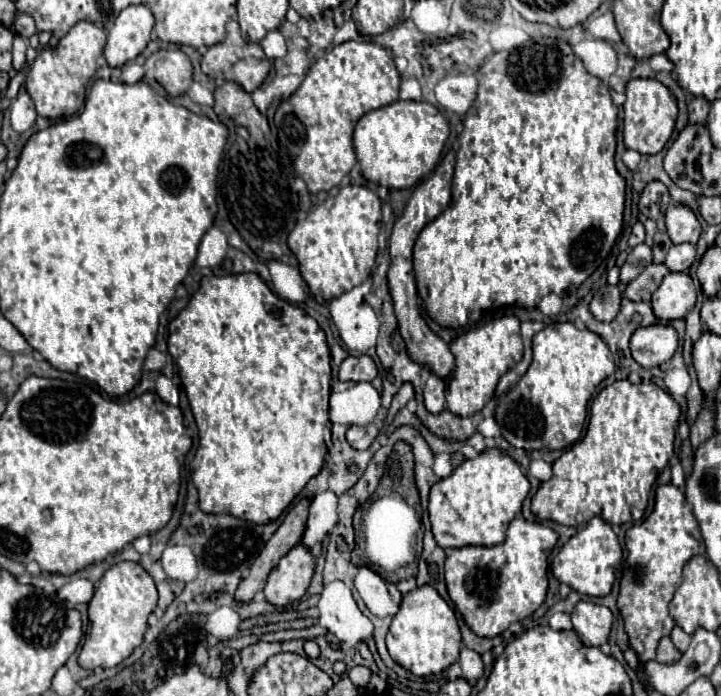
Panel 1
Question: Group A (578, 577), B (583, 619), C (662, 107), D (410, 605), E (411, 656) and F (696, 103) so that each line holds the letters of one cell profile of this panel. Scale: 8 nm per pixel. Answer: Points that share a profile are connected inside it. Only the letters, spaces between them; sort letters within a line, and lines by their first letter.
A
B
C
D E
F

